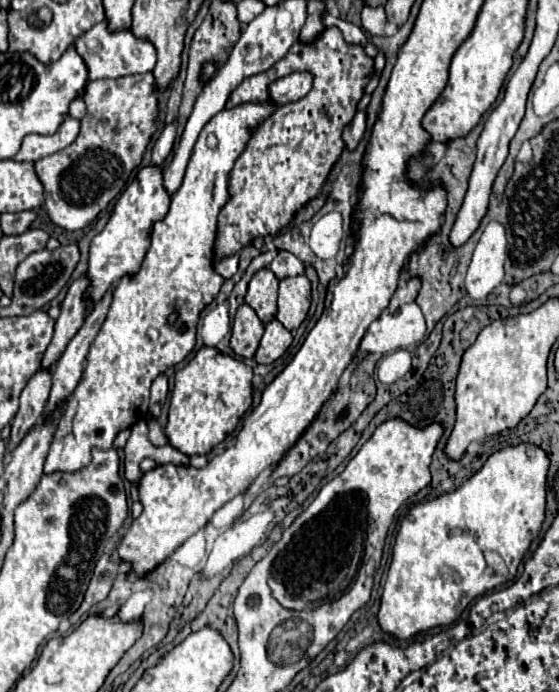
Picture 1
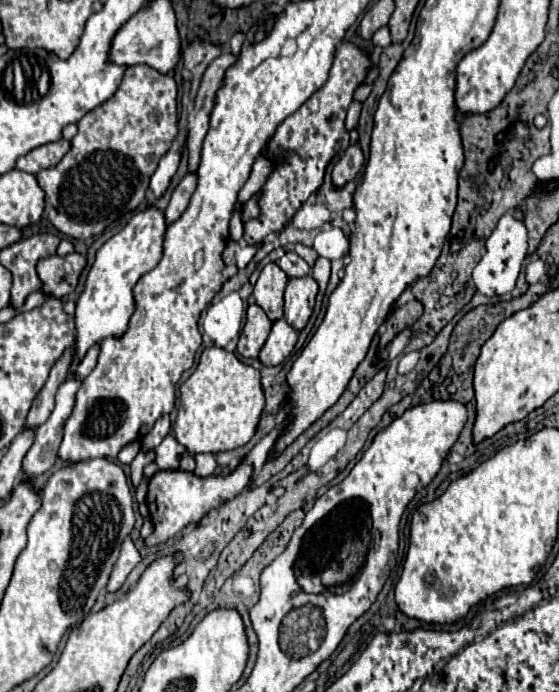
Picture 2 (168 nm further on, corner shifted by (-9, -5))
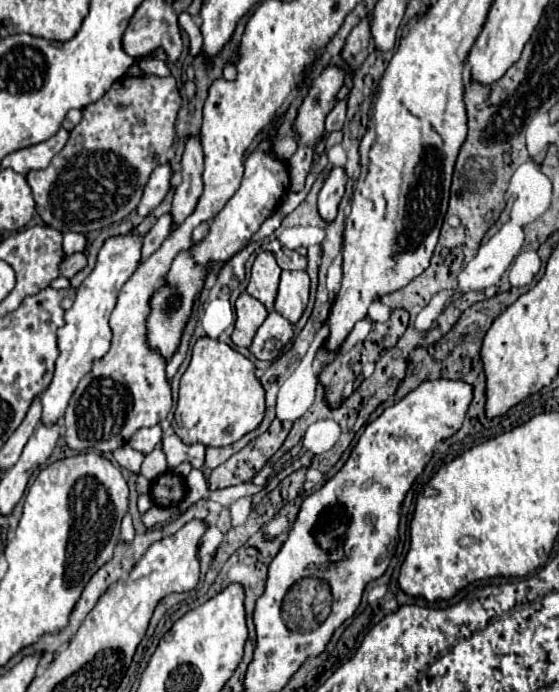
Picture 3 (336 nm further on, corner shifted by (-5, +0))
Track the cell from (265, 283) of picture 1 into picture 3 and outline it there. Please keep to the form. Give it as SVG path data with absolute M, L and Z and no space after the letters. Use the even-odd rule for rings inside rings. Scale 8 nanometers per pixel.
M261 251L251 267L251 277L247 285L247 293L255 299L259 299L267 311L273 309L275 297L277 297L277 285L279 285L279 265L269 251Z

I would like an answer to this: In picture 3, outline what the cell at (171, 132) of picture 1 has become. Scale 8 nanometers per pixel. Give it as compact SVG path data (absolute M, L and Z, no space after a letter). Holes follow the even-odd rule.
M161 165L151 173L149 183L145 185L145 191L143 191L143 199L137 207L139 217L147 217L155 207L159 207L159 203L163 201L163 197L167 195L167 191L171 187L169 181L171 181L171 167L169 165Z

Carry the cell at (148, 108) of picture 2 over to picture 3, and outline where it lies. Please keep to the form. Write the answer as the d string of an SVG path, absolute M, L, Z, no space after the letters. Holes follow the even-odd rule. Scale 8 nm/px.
M145 75L143 79L123 77L95 103L83 109L81 123L69 133L67 145L53 157L47 169L29 171L27 183L35 197L35 209L41 219L61 233L89 233L123 221L139 205L143 187L151 171L167 163L167 151L175 139L175 119L181 107L181 95L175 77Z

